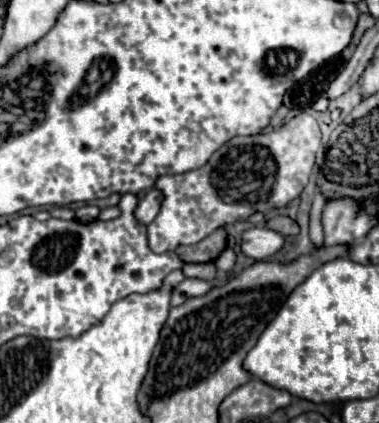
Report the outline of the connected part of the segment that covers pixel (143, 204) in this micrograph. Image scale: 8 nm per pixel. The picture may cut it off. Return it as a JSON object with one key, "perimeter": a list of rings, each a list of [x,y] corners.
{"perimeter":[[[151,188],[147,190],[145,198],[139,202],[139,206],[135,208],[135,218],[139,224],[147,226],[159,212],[159,204],[161,202],[161,192],[157,192],[157,188]]]}

